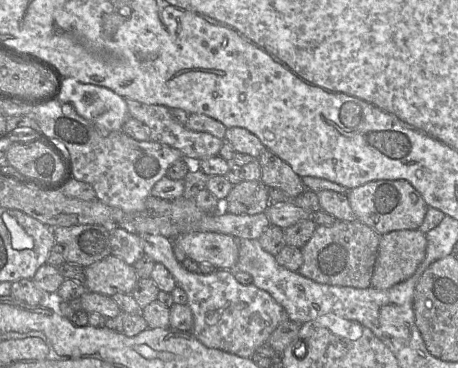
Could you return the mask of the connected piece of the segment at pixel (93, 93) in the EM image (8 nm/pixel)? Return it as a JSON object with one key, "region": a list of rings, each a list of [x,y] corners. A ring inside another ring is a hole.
{"region":[[[64,77],[58,100],[70,104],[78,115],[92,122],[100,131],[120,131],[125,121],[131,117],[123,97],[109,88],[82,83],[71,77]]]}

